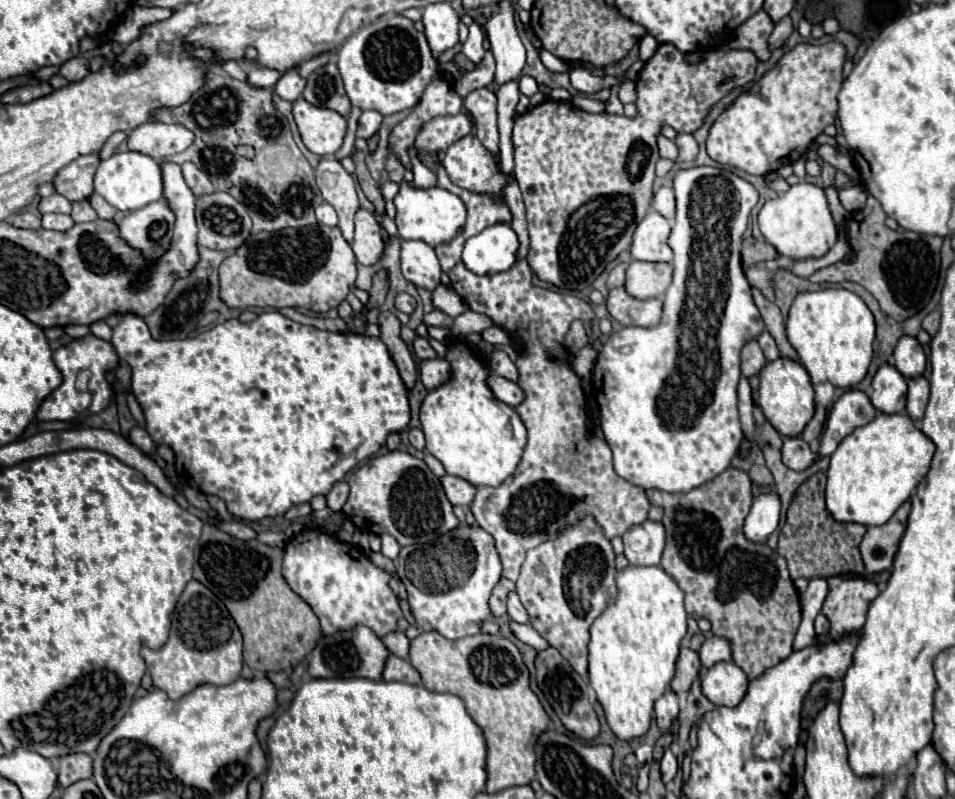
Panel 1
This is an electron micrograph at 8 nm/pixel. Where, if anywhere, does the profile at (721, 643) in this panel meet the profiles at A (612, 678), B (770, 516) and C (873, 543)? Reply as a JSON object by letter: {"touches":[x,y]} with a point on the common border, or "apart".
{"A":"apart","B":"apart","C":"apart"}

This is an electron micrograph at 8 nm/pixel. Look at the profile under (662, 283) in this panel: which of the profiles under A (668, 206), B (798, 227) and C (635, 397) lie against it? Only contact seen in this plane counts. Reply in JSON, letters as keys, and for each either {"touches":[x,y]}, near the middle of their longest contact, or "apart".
{"A":"apart","B":"apart","C":{"touches":[670,281]}}

